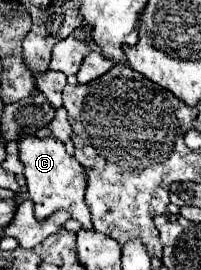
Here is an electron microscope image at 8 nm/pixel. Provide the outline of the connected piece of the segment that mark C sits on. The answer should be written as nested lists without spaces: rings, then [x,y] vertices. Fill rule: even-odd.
[[[20,137],[20,161],[24,163],[24,175],[30,199],[34,201],[34,213],[38,221],[48,219],[52,213],[64,209],[72,215],[72,219],[80,221],[80,225],[92,231],[92,215],[84,201],[86,189],[86,169],[66,153],[64,143],[52,137],[38,139],[38,137]]]

